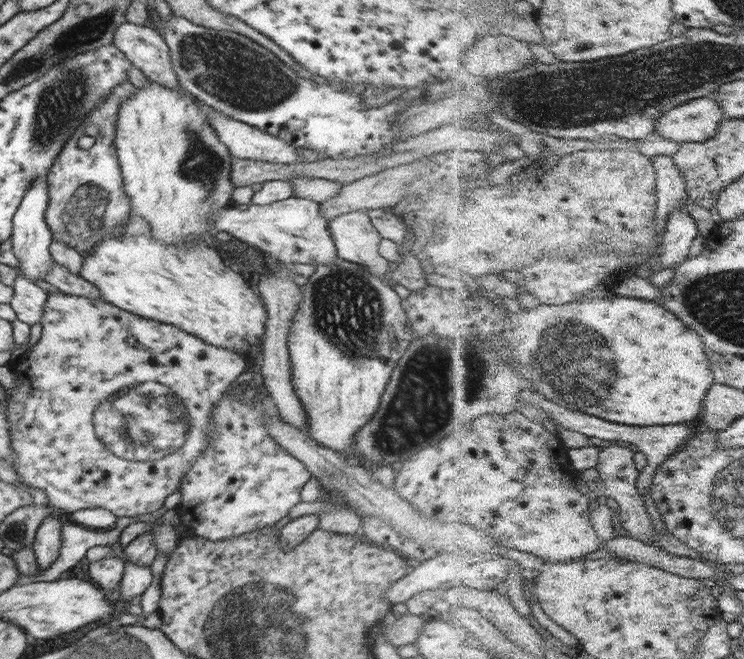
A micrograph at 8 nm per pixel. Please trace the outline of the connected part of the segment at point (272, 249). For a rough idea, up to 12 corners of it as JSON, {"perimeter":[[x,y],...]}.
{"perimeter":[[292,197],[226,206],[210,228],[278,263],[330,264],[329,221]]}

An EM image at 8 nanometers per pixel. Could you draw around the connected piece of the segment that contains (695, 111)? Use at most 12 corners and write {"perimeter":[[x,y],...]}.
{"perimeter":[[715,95],[673,108],[656,134],[679,144],[708,142],[725,116]]}

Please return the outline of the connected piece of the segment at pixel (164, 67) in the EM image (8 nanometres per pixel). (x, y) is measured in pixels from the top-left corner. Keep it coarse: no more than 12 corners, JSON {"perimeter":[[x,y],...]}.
{"perimeter":[[126,21],[112,44],[148,79],[189,94],[153,23]]}

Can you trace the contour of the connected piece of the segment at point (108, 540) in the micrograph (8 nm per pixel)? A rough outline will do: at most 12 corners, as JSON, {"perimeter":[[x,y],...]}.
{"perimeter":[[63,519],[59,557],[28,582],[52,582],[74,567],[87,550],[119,542],[121,532]]}

